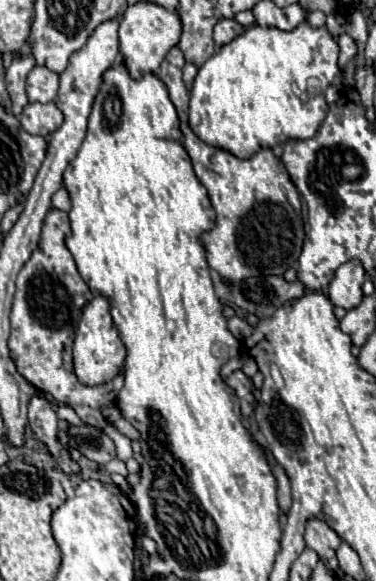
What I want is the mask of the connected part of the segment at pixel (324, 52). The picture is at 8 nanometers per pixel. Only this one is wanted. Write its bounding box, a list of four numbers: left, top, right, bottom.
[190,22,338,158]

